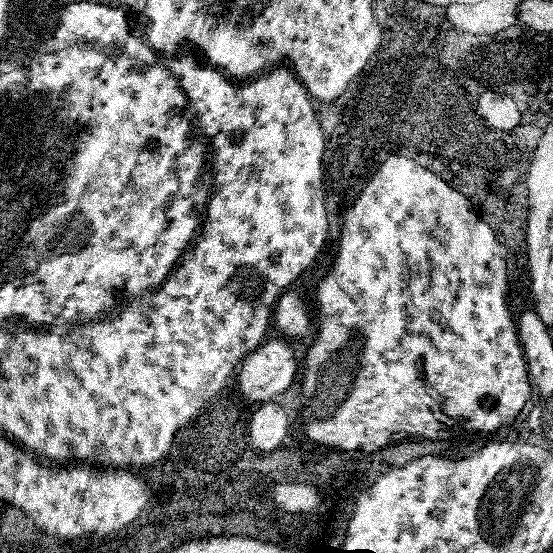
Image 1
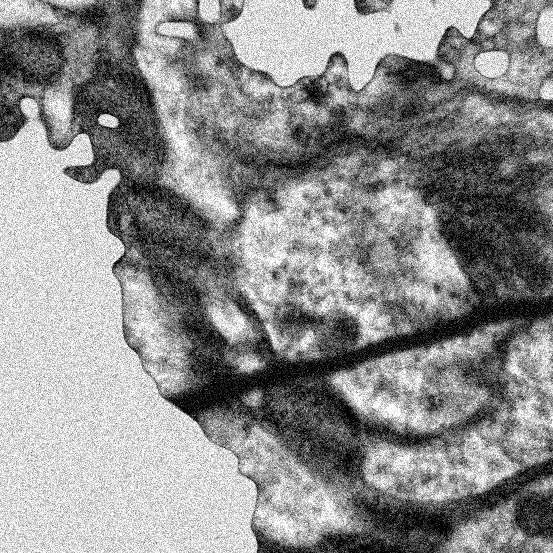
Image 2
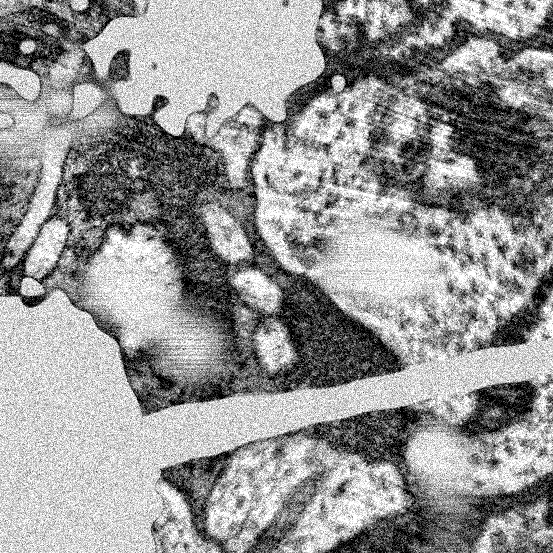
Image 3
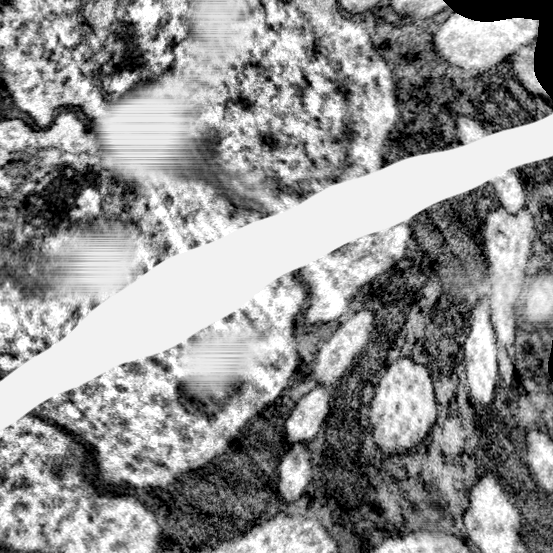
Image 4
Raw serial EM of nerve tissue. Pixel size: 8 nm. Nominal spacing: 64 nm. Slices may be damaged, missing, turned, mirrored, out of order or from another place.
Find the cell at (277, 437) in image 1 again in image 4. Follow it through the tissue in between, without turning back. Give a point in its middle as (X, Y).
(295, 474)

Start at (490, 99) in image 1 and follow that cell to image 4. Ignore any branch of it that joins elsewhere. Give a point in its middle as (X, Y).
(510, 194)

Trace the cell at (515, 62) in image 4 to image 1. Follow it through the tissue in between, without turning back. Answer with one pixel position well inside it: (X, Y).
(498, 10)

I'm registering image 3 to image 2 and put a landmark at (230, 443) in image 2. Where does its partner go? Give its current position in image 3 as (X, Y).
(260, 483)

